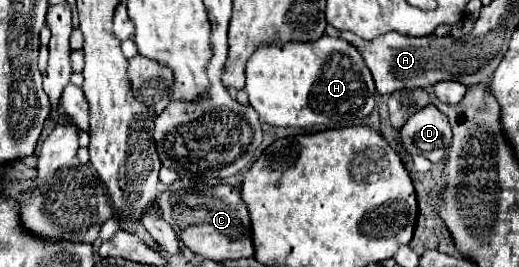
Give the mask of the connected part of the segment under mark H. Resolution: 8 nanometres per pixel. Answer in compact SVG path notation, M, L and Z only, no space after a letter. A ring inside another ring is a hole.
M322 36L318 42L290 42L284 46L260 46L248 60L246 64L246 92L250 98L250 106L258 112L260 120L264 120L270 126L280 126L280 128L314 128L314 126L326 126L326 128L346 128L346 126L354 126L356 120L362 120L366 116L372 114L374 106L376 106L376 88L374 88L374 80L370 70L366 68L362 56L358 54L358 50L354 50L352 44L344 42L342 38L330 38L330 36Z

